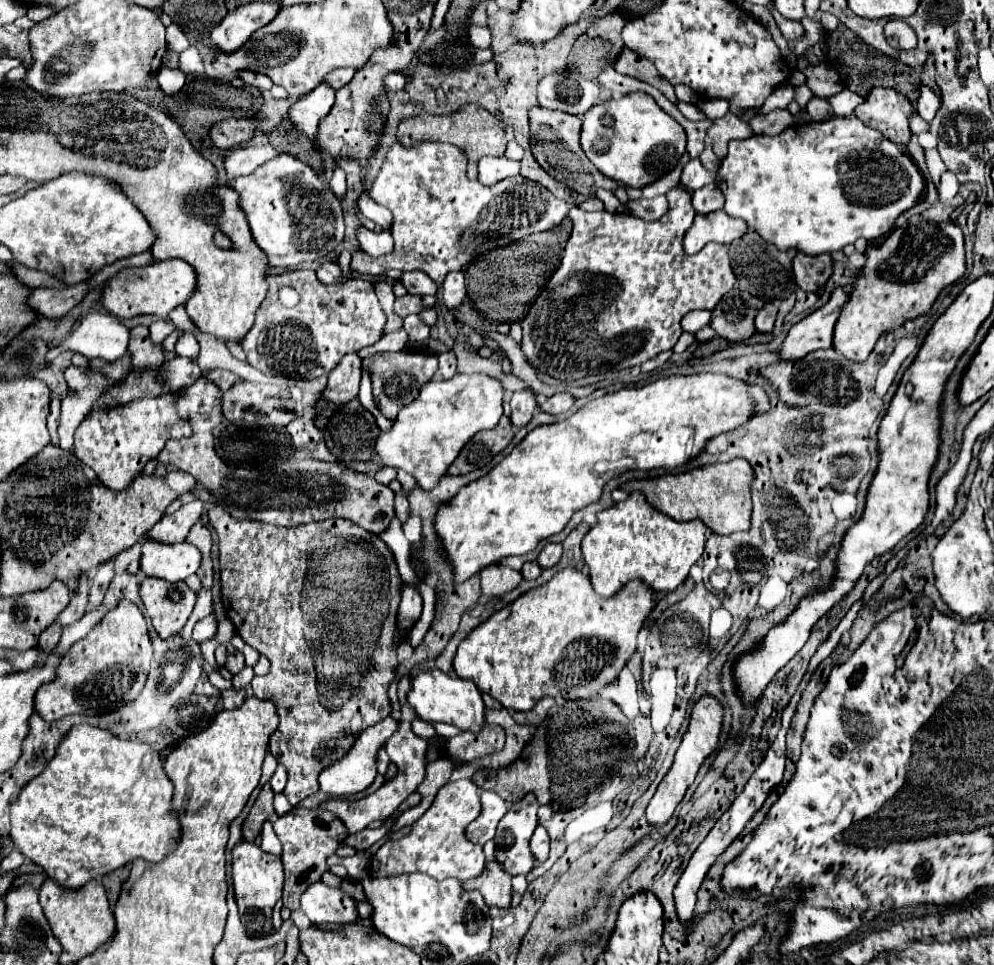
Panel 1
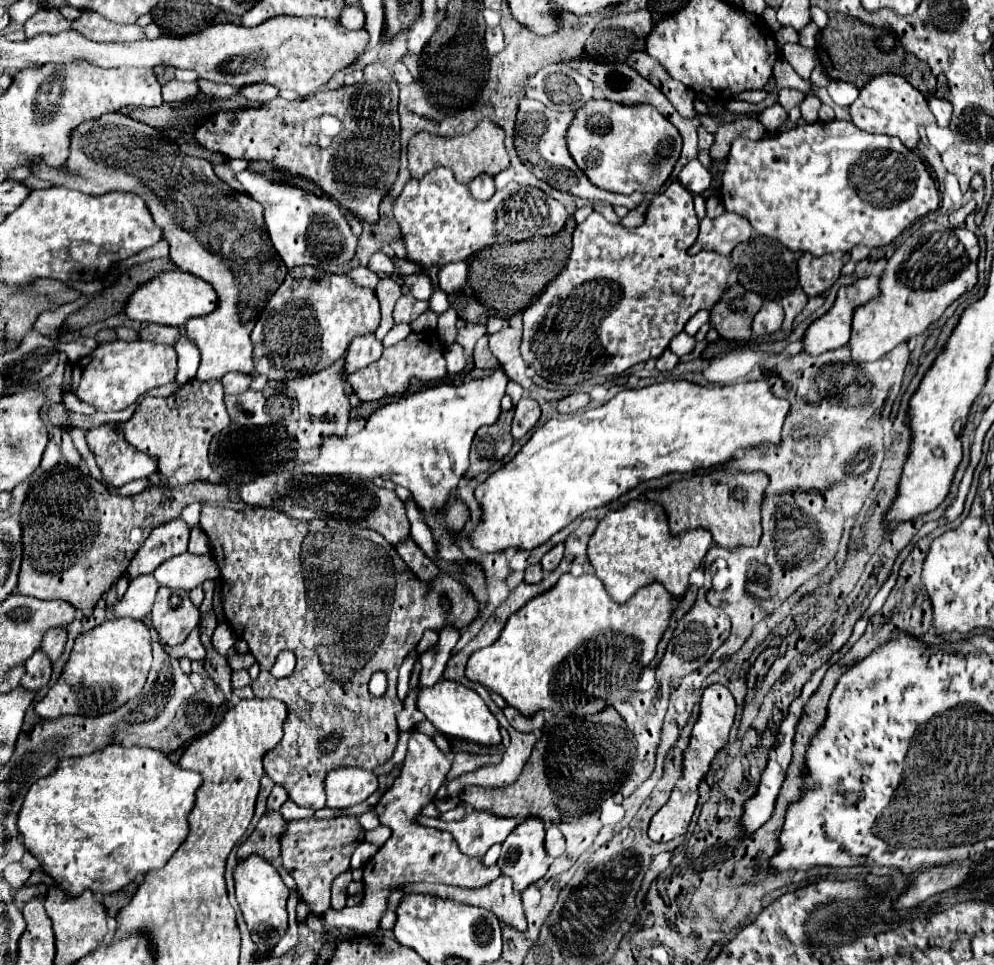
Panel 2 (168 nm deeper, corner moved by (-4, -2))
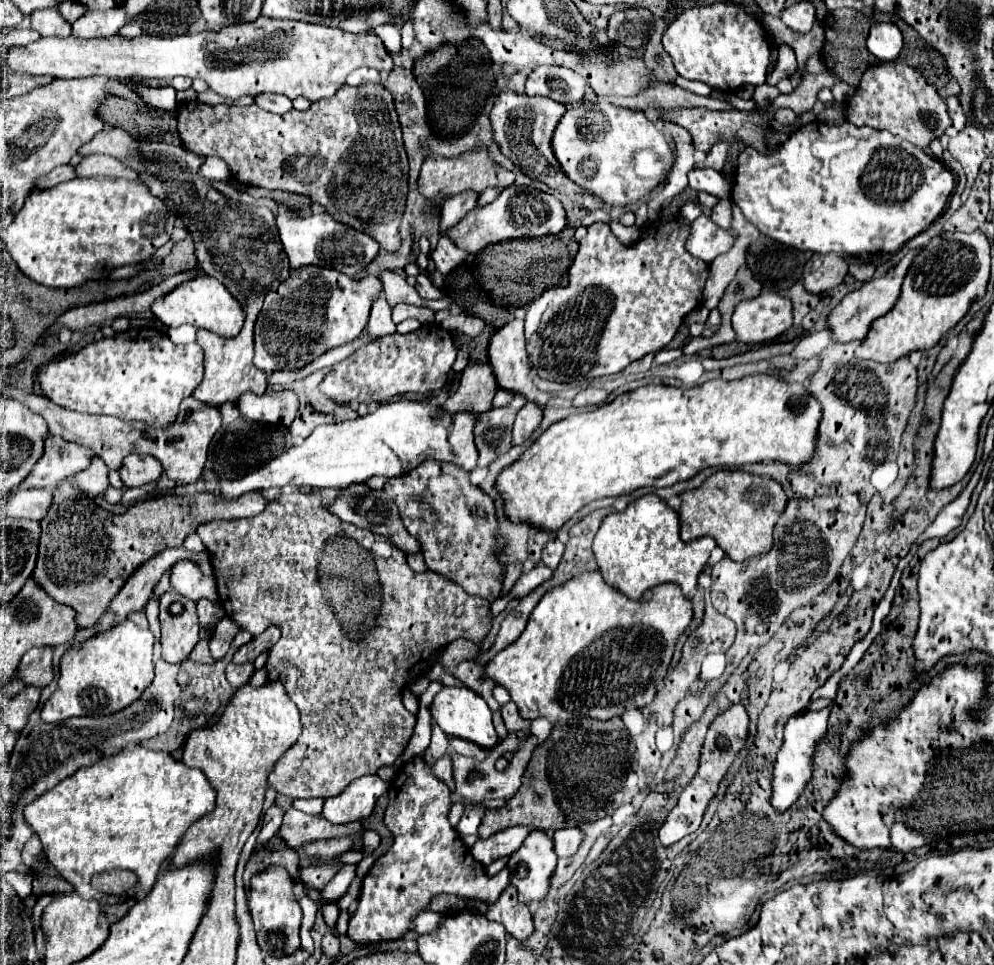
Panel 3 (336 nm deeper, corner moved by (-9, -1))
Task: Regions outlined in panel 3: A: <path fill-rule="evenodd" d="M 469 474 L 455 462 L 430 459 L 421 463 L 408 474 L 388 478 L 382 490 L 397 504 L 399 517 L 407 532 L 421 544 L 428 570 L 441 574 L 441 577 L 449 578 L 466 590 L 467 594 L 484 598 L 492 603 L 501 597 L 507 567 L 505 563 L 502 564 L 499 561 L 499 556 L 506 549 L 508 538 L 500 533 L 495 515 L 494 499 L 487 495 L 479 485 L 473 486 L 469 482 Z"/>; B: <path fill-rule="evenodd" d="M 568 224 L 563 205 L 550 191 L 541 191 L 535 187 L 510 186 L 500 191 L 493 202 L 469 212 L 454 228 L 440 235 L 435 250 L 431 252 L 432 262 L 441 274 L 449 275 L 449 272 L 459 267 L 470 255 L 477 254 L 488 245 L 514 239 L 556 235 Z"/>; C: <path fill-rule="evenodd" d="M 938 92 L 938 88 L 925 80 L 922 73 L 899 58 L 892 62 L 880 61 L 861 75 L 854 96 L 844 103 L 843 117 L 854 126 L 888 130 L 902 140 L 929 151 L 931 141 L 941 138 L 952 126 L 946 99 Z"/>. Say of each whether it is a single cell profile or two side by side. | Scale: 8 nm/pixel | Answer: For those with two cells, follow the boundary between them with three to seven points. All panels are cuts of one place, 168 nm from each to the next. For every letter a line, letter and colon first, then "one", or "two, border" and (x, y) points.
A: one
B: two, border (443, 235), (446, 235), (457, 246), (470, 254)
C: one

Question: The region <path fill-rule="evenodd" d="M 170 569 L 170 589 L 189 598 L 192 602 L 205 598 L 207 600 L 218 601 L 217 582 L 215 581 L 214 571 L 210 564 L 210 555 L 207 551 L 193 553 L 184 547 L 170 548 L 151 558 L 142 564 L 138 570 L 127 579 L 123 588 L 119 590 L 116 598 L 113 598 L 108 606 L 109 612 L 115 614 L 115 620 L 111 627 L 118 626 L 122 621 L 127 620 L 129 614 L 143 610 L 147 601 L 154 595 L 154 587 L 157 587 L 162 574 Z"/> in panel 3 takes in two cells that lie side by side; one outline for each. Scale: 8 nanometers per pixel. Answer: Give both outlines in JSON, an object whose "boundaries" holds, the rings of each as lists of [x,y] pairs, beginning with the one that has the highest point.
{"boundaries":[[[[184,547],[170,548],[161,551],[157,556],[154,556],[154,558],[145,562],[145,564],[142,564],[142,566],[127,579],[127,582],[125,582],[123,588],[119,590],[116,598],[113,598],[113,601],[111,601],[108,610],[115,614],[115,620],[113,620],[111,627],[118,626],[122,621],[127,620],[129,614],[132,612],[143,610],[147,605],[147,601],[154,595],[154,587],[157,587],[157,583],[159,583],[160,578],[162,578],[162,574],[168,569],[172,569],[174,563],[179,562],[179,560],[192,560],[194,564],[201,569],[203,574],[206,576],[214,576],[214,571],[210,564],[210,555],[207,551],[193,553],[189,552],[189,550],[186,550]]],[[[192,560],[174,563],[170,569],[170,589],[195,603],[202,598],[218,601],[215,577],[203,574]]]]}

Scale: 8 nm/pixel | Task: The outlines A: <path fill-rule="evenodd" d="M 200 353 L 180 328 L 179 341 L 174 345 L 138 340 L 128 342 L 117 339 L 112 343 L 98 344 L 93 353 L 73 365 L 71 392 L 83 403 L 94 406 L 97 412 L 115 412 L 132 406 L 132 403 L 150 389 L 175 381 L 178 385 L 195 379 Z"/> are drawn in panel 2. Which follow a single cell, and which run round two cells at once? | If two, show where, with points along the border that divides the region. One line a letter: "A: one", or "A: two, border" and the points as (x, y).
A: two, border (173, 345), (176, 353), (175, 380)

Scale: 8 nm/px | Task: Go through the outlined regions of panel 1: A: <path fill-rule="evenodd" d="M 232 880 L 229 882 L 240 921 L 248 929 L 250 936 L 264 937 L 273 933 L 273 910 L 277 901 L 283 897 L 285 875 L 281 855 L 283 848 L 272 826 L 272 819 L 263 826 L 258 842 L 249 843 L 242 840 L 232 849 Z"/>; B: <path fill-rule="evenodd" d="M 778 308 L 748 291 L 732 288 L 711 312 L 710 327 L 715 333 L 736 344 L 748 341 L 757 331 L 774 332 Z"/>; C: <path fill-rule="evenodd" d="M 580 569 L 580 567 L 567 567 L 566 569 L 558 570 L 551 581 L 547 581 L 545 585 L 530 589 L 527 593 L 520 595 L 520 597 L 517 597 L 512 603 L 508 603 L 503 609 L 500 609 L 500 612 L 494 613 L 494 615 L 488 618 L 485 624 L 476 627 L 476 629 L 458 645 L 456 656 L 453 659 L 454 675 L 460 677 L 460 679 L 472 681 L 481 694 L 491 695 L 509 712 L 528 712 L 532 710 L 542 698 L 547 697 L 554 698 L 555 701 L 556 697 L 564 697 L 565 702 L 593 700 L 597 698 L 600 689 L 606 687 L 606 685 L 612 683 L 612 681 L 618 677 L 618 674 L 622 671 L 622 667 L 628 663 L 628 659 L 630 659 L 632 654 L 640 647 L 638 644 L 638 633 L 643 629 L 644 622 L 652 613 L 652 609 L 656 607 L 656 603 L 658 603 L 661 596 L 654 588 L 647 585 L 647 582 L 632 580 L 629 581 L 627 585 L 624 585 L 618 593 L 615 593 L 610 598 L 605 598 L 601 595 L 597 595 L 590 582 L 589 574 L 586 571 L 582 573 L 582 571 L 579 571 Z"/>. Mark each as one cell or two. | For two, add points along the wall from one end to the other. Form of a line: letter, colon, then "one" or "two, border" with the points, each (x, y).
A: two, border (258, 842), (258, 845), (263, 850), (280, 857)
B: two, border (765, 302), (754, 318), (754, 326), (757, 330)
C: one

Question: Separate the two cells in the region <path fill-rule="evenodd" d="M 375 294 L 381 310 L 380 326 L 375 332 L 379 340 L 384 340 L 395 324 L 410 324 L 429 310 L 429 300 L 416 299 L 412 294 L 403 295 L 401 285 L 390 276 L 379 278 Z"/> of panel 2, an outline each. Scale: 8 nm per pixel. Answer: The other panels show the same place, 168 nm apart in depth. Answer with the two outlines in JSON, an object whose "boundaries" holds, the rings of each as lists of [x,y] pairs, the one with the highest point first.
{"boundaries":[[[[381,276],[379,278],[379,284],[375,288],[375,294],[381,310],[380,326],[376,329],[375,336],[379,340],[384,340],[384,336],[395,325],[393,308],[396,306],[397,299],[400,299],[403,293],[401,285],[396,283],[392,277]]],[[[412,294],[401,295],[393,308],[395,324],[410,324],[410,322],[429,310],[429,300],[419,300]]]]}

